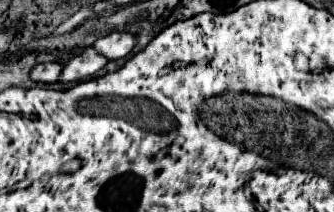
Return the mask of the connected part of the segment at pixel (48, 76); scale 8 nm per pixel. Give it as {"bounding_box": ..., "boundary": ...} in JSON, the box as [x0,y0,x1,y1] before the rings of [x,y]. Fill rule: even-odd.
{"bounding_box":[31,63,61,83],"boundary":[[[41,63],[41,65],[35,65],[35,69],[31,71],[31,81],[35,83],[55,83],[57,77],[61,73],[61,65],[59,63]]]}

